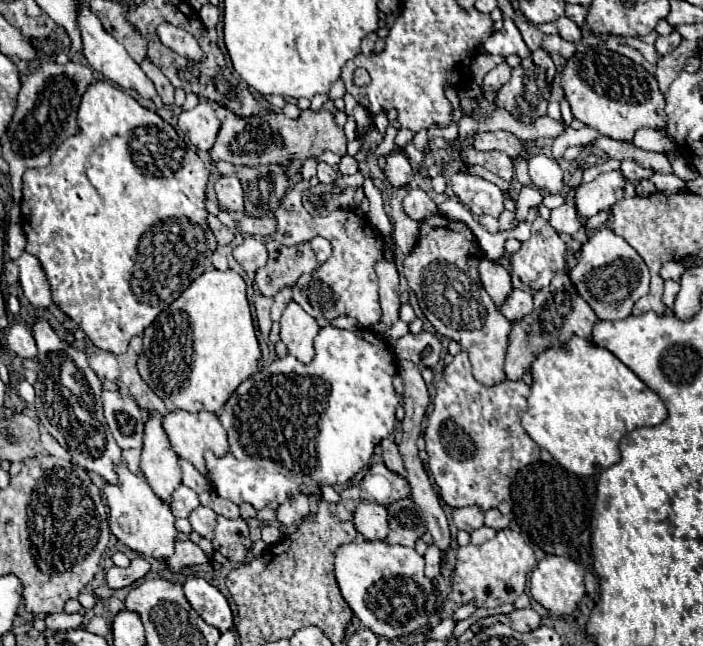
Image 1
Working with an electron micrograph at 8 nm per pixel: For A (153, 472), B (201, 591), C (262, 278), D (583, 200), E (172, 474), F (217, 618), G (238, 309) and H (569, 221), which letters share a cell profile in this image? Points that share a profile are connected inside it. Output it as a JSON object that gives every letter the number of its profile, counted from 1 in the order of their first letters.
{"A":1,"B":2,"C":3,"D":4,"E":1,"F":2,"G":5,"H":6}

